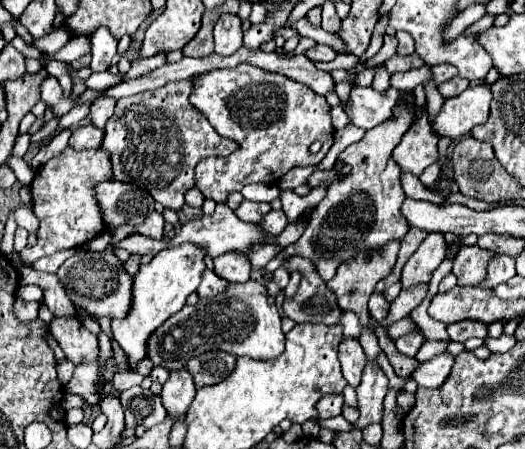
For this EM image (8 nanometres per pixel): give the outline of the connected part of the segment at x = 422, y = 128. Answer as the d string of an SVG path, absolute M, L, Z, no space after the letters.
M422 84L414 89L414 96L416 106L423 109L423 117L403 135L401 143L393 151L393 159L403 171L419 177L425 167L437 161L437 135L433 135L427 123L427 102Z

